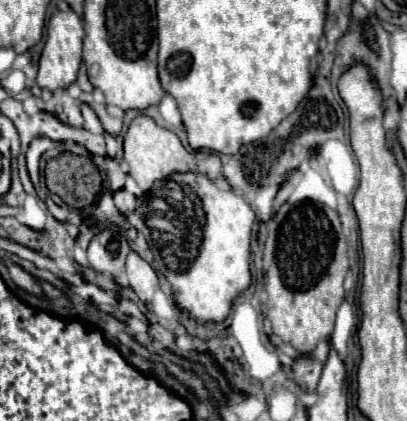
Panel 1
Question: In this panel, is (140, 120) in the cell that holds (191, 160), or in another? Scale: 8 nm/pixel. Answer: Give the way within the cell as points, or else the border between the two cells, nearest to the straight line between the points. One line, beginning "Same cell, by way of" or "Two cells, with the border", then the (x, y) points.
Same cell, by way of (156, 155)

